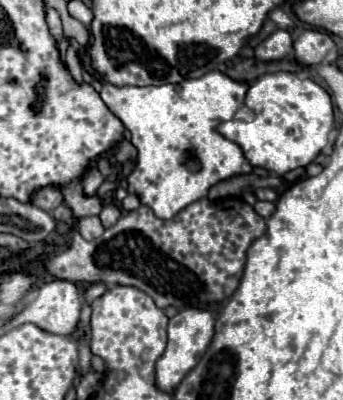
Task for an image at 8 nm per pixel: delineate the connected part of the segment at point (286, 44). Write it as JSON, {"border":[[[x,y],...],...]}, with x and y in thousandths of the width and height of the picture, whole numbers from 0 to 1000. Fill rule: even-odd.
{"border":[[[805,75],[793,80],[770,105],[758,105],[741,120],[741,140],[758,155],[799,155],[822,150],[851,130],[851,95],[834,75]]]}

